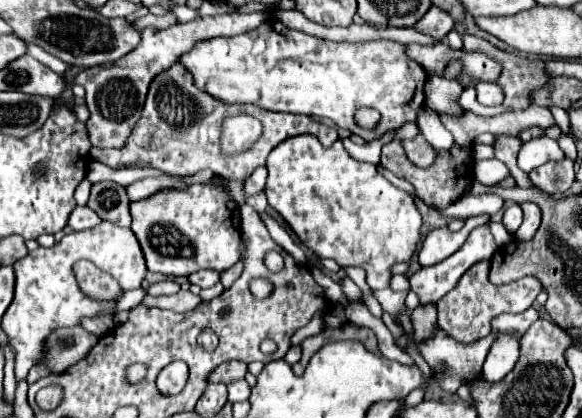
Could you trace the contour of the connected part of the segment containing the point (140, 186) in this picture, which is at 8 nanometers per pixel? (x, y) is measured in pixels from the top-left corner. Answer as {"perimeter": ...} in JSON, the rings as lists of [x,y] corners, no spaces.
{"perimeter":[[[161,175],[161,177],[145,177],[141,181],[135,181],[127,187],[127,195],[131,201],[137,201],[137,199],[147,199],[155,193],[159,193],[161,189],[187,189],[185,183],[177,181],[175,177],[169,177],[169,175]]]}

